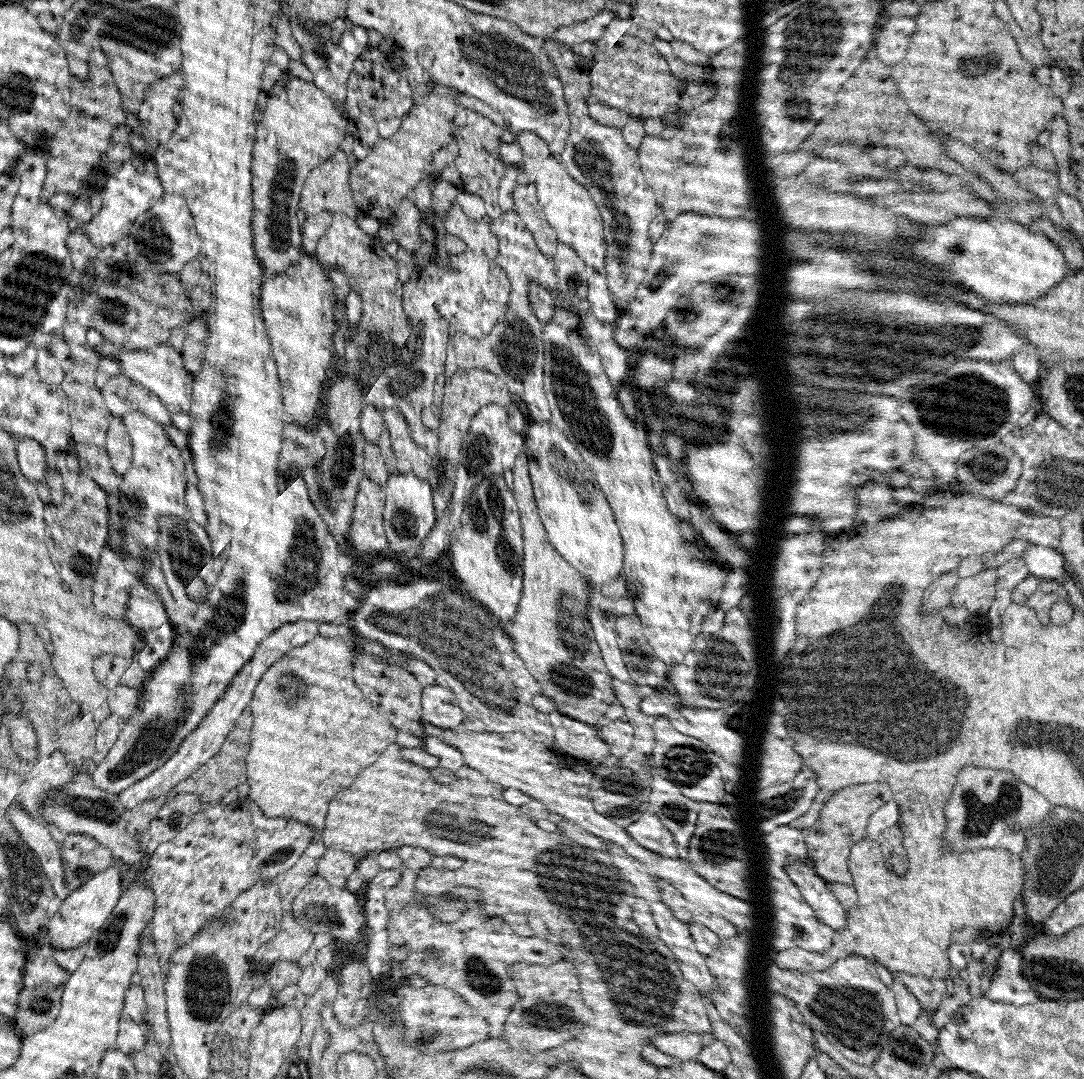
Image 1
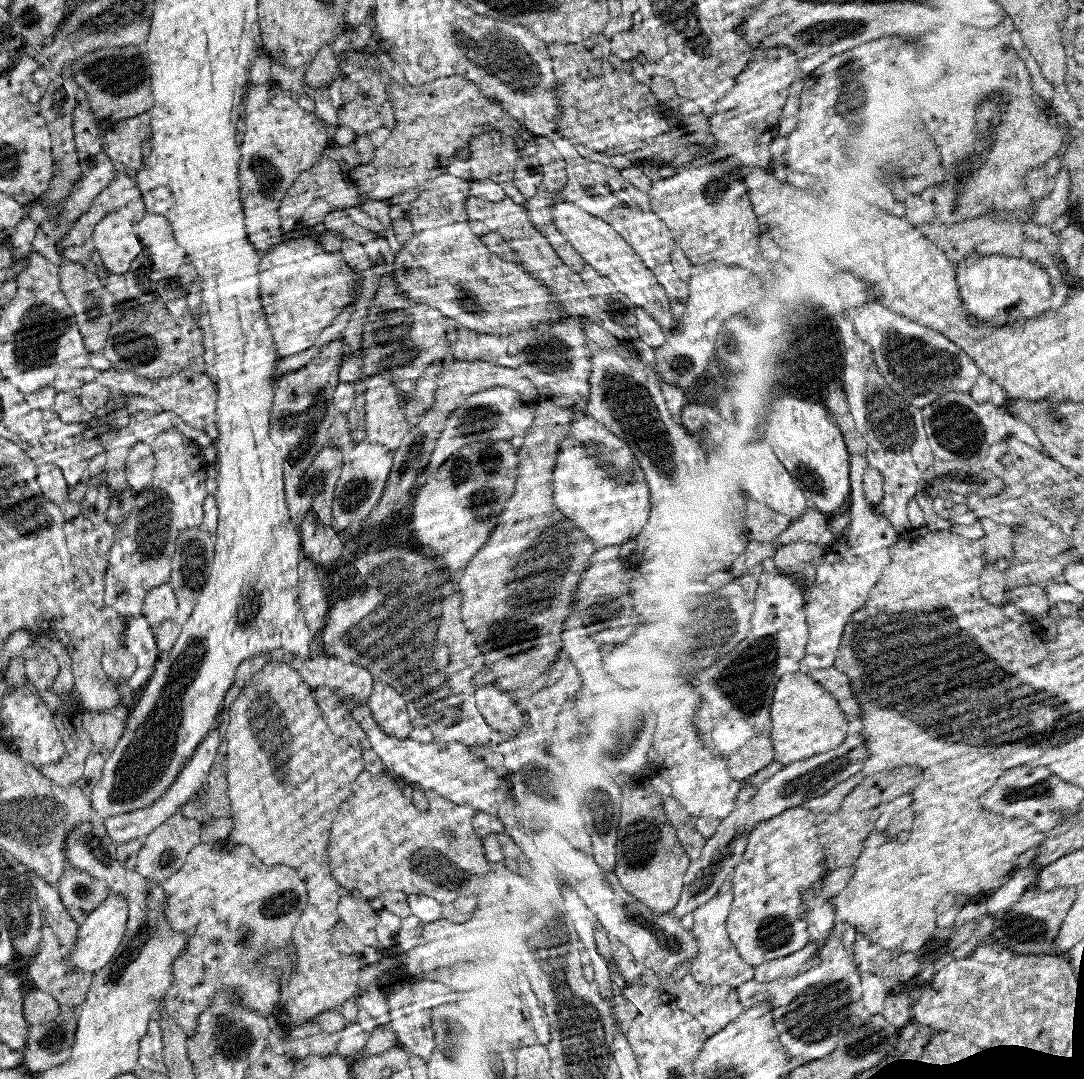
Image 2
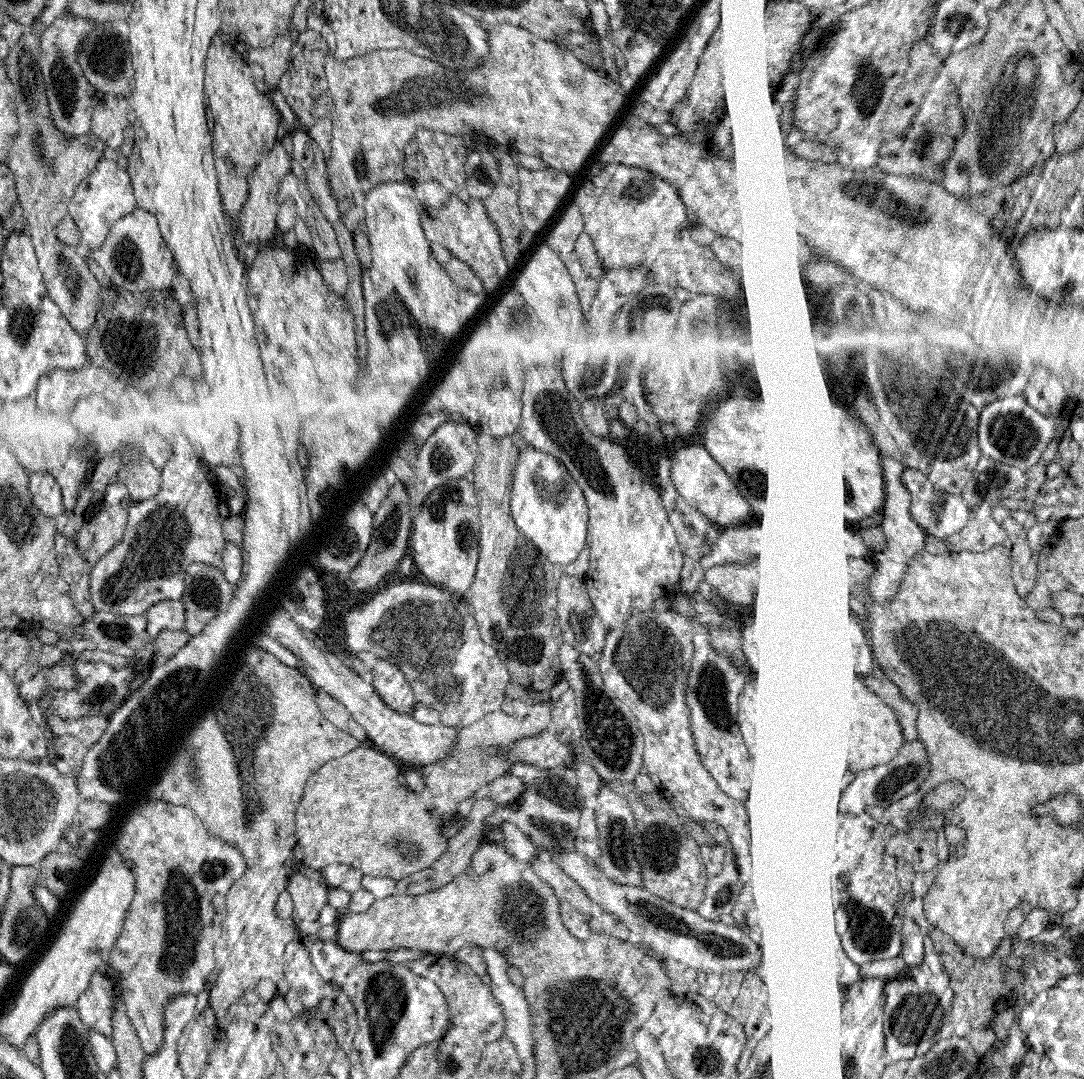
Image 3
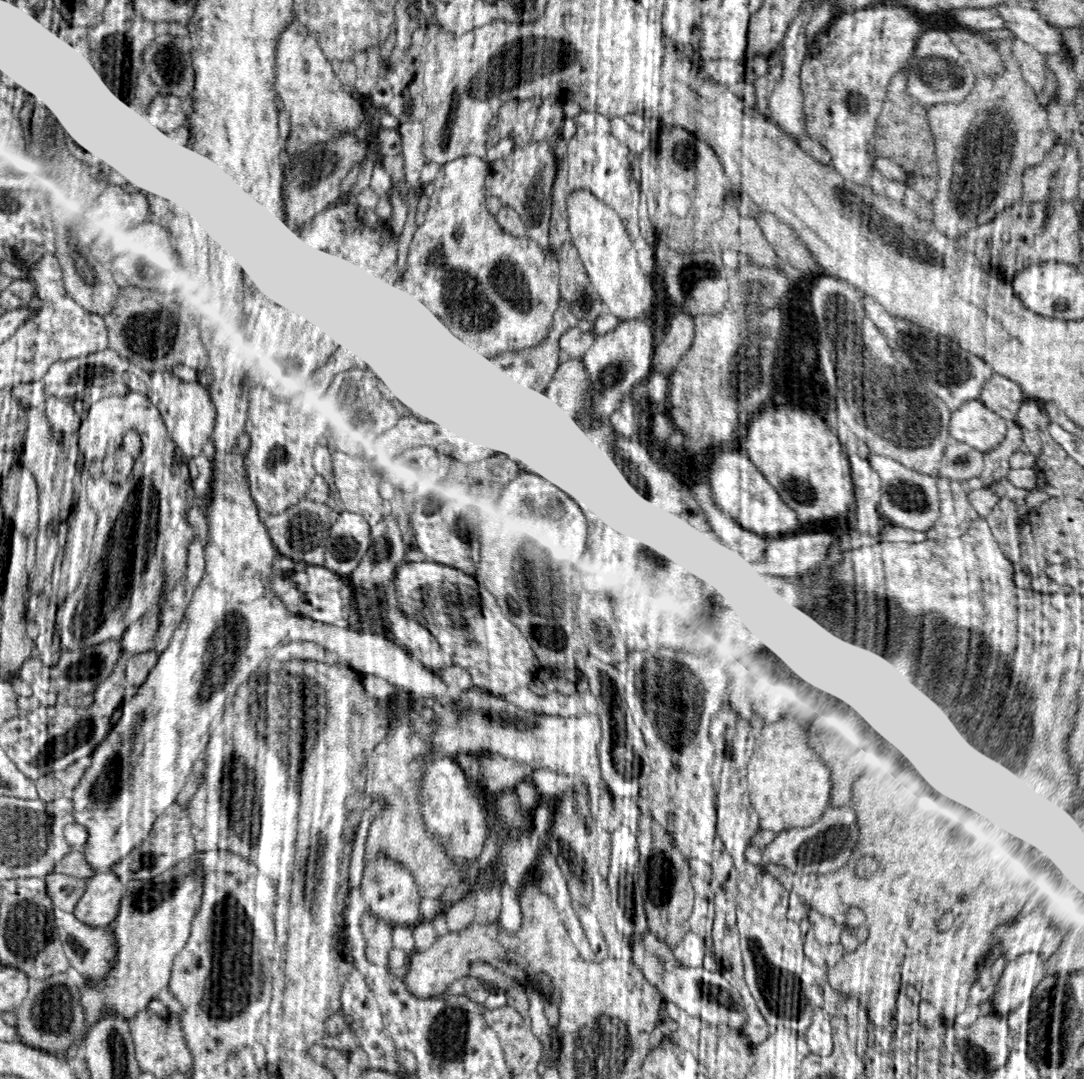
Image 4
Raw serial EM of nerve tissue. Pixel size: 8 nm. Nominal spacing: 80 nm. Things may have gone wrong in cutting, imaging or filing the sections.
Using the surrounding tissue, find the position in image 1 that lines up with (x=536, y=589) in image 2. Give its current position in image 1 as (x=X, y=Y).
(x=579, y=638)

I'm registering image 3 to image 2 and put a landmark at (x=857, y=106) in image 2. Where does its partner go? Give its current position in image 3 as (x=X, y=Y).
(x=873, y=53)

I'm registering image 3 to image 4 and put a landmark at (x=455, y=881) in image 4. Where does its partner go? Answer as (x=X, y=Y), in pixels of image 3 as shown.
(x=406, y=862)

